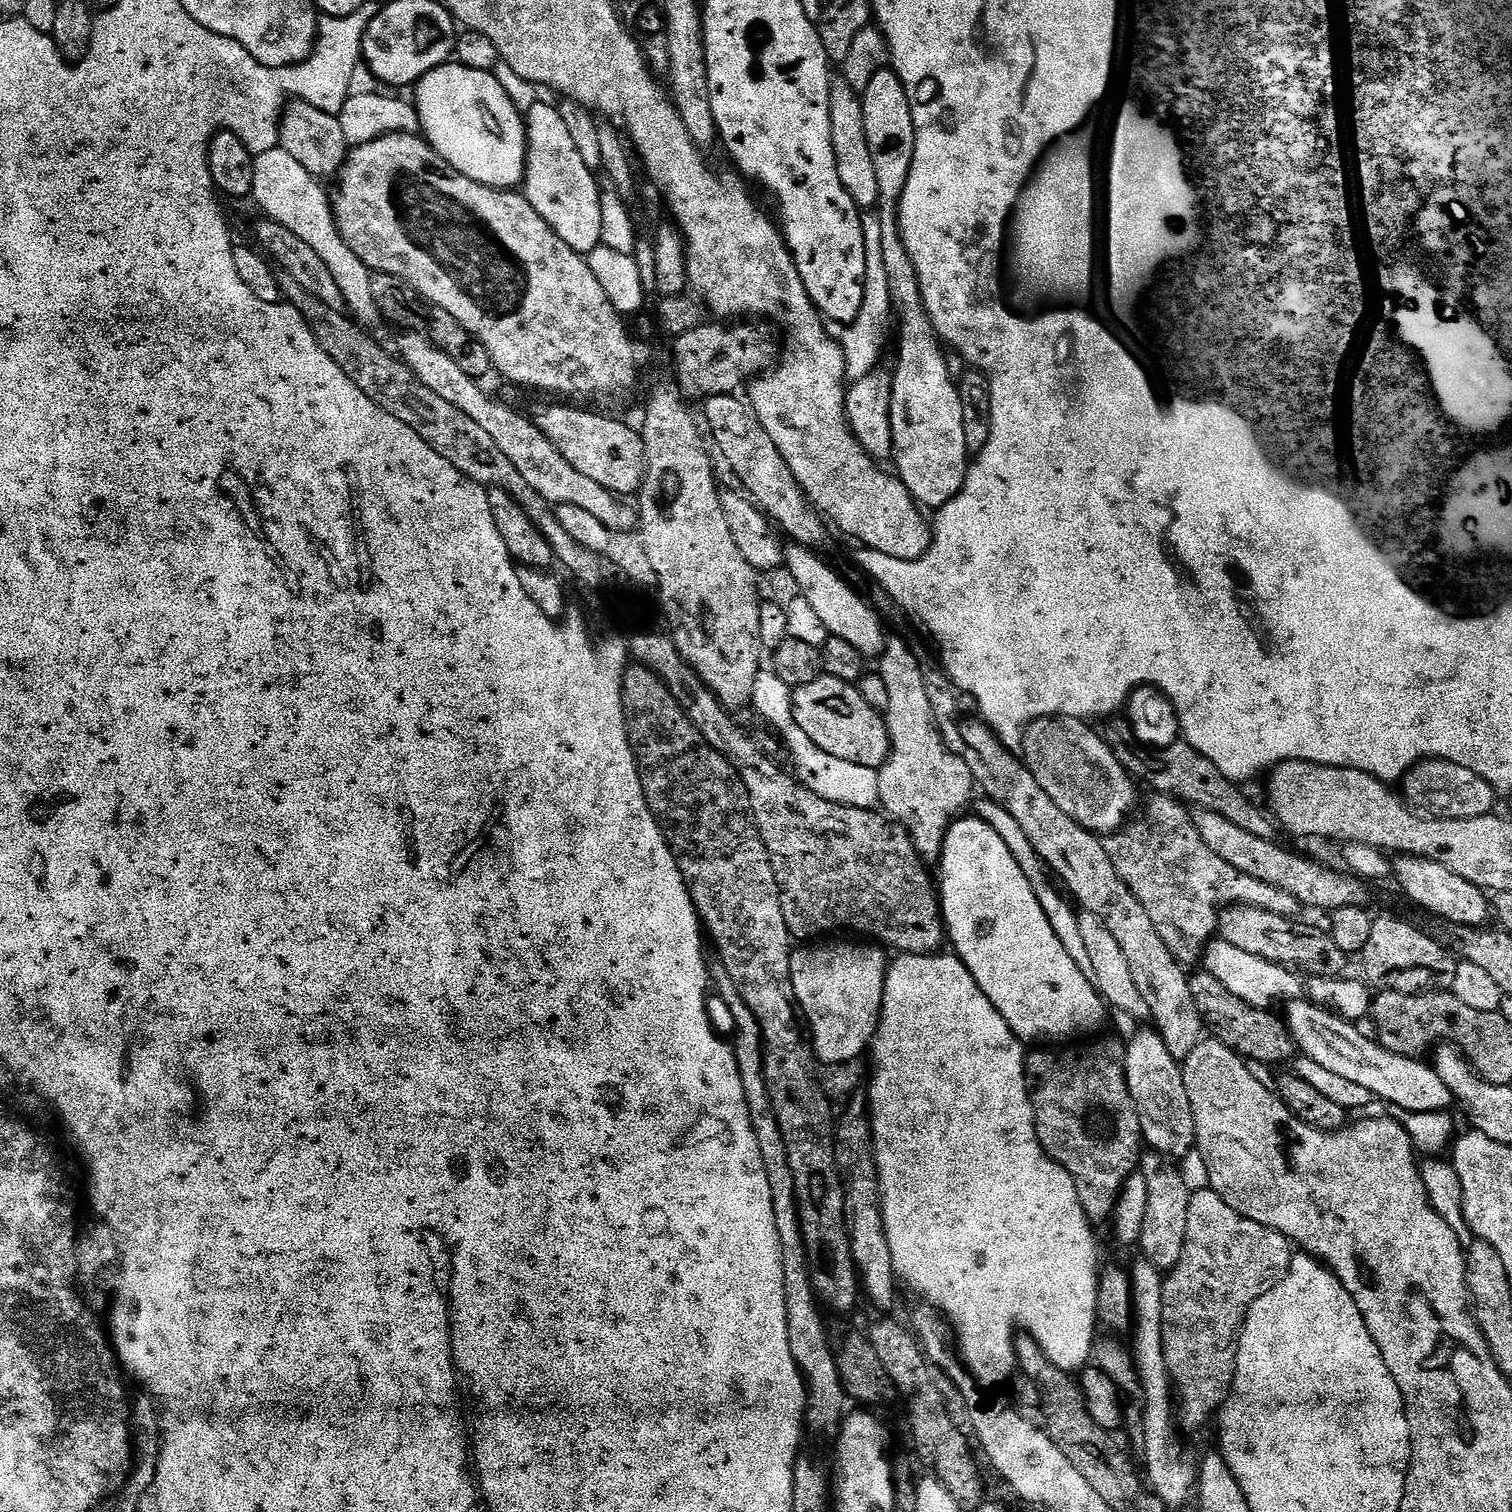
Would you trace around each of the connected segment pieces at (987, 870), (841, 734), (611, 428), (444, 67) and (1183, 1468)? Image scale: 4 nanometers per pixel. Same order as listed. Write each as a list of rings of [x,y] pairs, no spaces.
[[[968,815],[953,820],[949,826],[938,861],[940,911],[947,939],[956,947],[953,948],[955,955],[959,956],[966,970],[970,970],[982,994],[990,998],[998,1014],[1006,1018],[1006,1026],[1010,1026],[1020,1041],[1033,1040],[1036,1046],[1060,1046],[1065,1042],[1095,1037],[1109,1012],[1104,997],[1089,973],[1080,969],[1078,962],[1066,954],[1066,946],[1058,942],[1058,934],[1054,934],[1054,926],[1050,926],[1042,902],[1038,902],[1026,874],[1022,874],[1022,866],[1018,866],[1014,854],[1010,854],[1010,846],[1002,842],[998,830],[975,815]]]
[[[821,674],[816,681],[795,689],[792,696],[794,720],[818,750],[826,750],[826,754],[834,754],[834,758],[842,758],[842,762],[854,762],[858,766],[878,770],[884,765],[892,751],[888,726],[882,713],[862,698],[855,683]]]
[[[556,402],[534,416],[534,423],[554,442],[558,454],[586,474],[598,486],[615,492],[617,497],[639,493],[640,483],[644,480],[644,437],[628,424],[620,420],[611,420],[608,416],[599,416],[596,412],[587,412],[584,408],[567,408],[567,403]]]
[[[459,62],[439,64],[430,70],[414,85],[414,103],[420,116],[420,132],[430,147],[442,157],[454,170],[474,178],[474,182],[491,188],[516,190],[524,183],[524,163],[528,157],[528,137],[526,120],[520,111],[510,102],[510,94],[502,90],[502,82],[492,72],[468,69]]]
[[[1140,1262],[1136,1269],[1131,1269],[1132,1278],[1132,1303],[1134,1305],[1134,1333],[1136,1332],[1136,1348],[1134,1347],[1135,1370],[1140,1375],[1145,1398],[1144,1431],[1146,1448],[1142,1462],[1146,1464],[1144,1471],[1147,1483],[1156,1496],[1166,1502],[1170,1510],[1182,1507],[1195,1489],[1198,1478],[1198,1470],[1190,1464],[1186,1455],[1182,1452],[1180,1443],[1174,1443],[1174,1402],[1171,1395],[1171,1380],[1166,1370],[1165,1351],[1162,1350],[1162,1290],[1164,1289],[1164,1276],[1161,1269],[1153,1264]]]

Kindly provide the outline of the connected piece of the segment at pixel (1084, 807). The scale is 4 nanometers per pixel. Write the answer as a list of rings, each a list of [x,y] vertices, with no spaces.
[[[1043,716],[1041,720],[1034,720],[1024,729],[1022,759],[1034,778],[1038,778],[1038,786],[1054,798],[1054,806],[1062,814],[1070,814],[1086,830],[1111,834],[1124,827],[1137,811],[1138,784],[1120,765],[1108,741],[1092,727],[1091,723],[1069,716]]]

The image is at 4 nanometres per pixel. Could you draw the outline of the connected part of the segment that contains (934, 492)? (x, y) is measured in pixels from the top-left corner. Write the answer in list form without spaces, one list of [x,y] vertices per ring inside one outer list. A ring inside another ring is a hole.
[[[888,66],[879,68],[874,78],[870,78],[870,86],[863,88],[860,101],[862,122],[866,125],[866,142],[870,146],[870,158],[878,178],[878,215],[882,222],[886,279],[890,282],[890,298],[898,324],[900,320],[900,349],[896,352],[896,368],[891,369],[891,459],[896,460],[895,475],[900,477],[917,505],[939,510],[964,489],[970,453],[966,446],[966,429],[962,427],[960,389],[954,376],[952,380],[948,373],[945,349],[936,335],[931,316],[924,309],[914,262],[910,262],[906,242],[900,233],[900,199],[914,162],[914,114],[910,110],[906,86],[902,86],[902,78],[898,78],[898,74]]]

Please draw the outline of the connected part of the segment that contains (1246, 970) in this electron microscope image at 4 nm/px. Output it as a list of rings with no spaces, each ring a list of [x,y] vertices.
[[[1219,938],[1205,947],[1202,964],[1207,972],[1218,978],[1218,982],[1222,982],[1222,986],[1226,986],[1226,990],[1230,990],[1230,994],[1238,994],[1242,1002],[1250,1002],[1250,1006],[1255,1008],[1268,1010],[1275,1000],[1299,1000],[1305,995],[1304,984],[1299,980],[1301,977],[1291,967],[1271,964],[1254,954],[1246,954],[1246,950],[1238,950],[1238,946]]]

